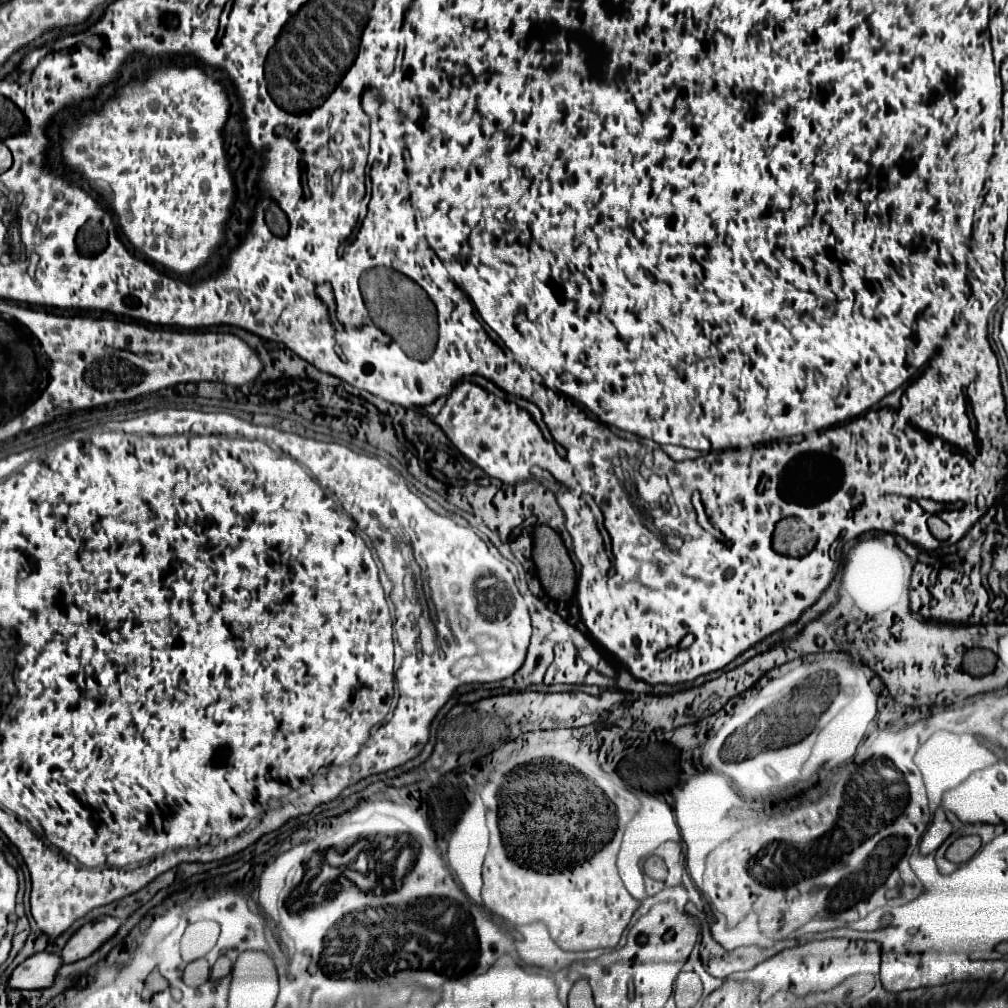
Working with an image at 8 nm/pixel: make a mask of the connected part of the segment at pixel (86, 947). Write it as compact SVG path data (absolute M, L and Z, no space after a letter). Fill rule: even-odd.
M101 916L95 922L89 922L85 926L81 926L63 946L61 950L61 960L63 964L69 962L77 962L81 958L87 958L89 954L93 954L107 938L111 938L119 928L117 918L111 916Z

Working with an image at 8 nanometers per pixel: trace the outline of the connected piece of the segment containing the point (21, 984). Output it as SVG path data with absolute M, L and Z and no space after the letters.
M37 952L29 956L25 962L21 962L9 978L11 988L19 990L37 990L51 986L57 970L61 966L61 960L57 954L49 952Z

